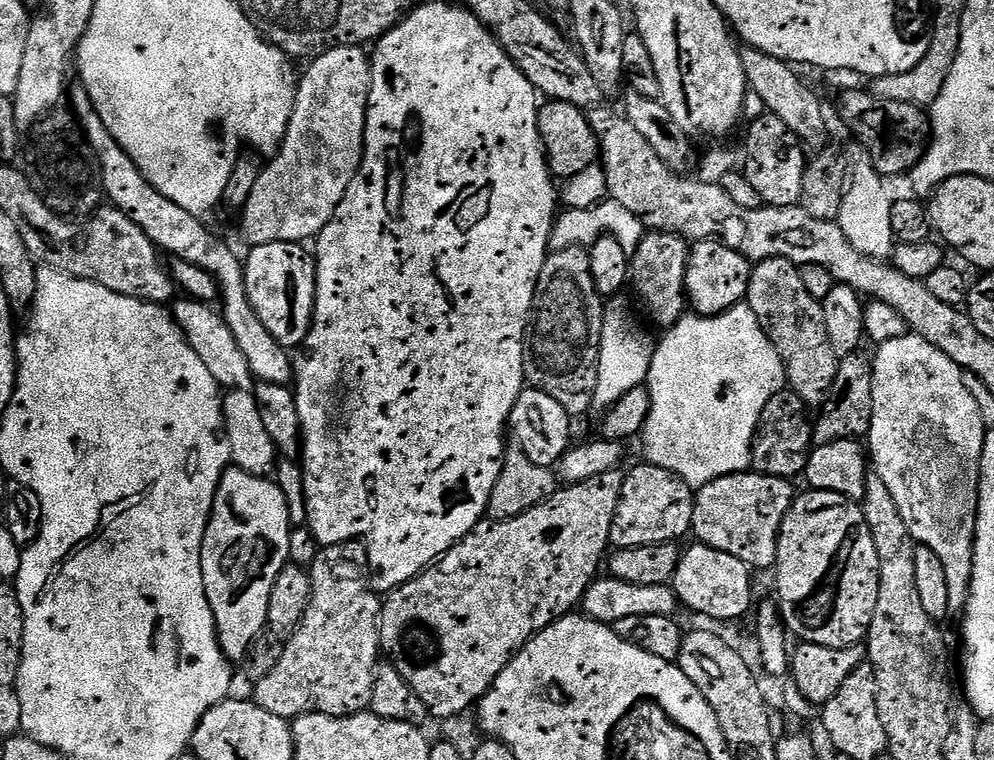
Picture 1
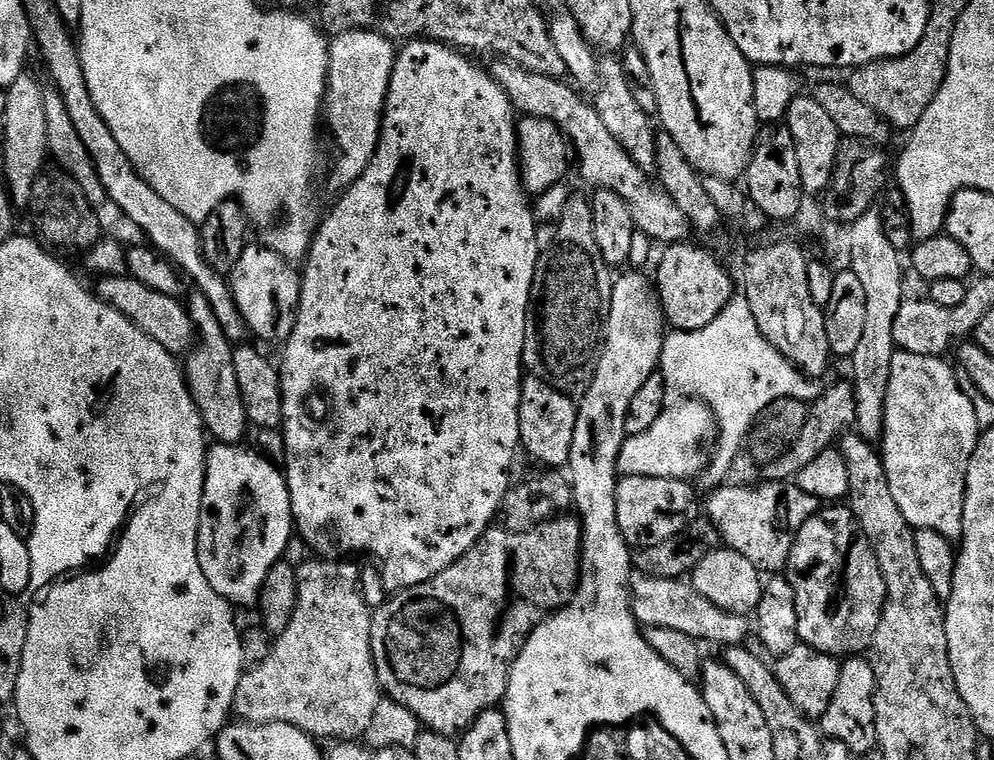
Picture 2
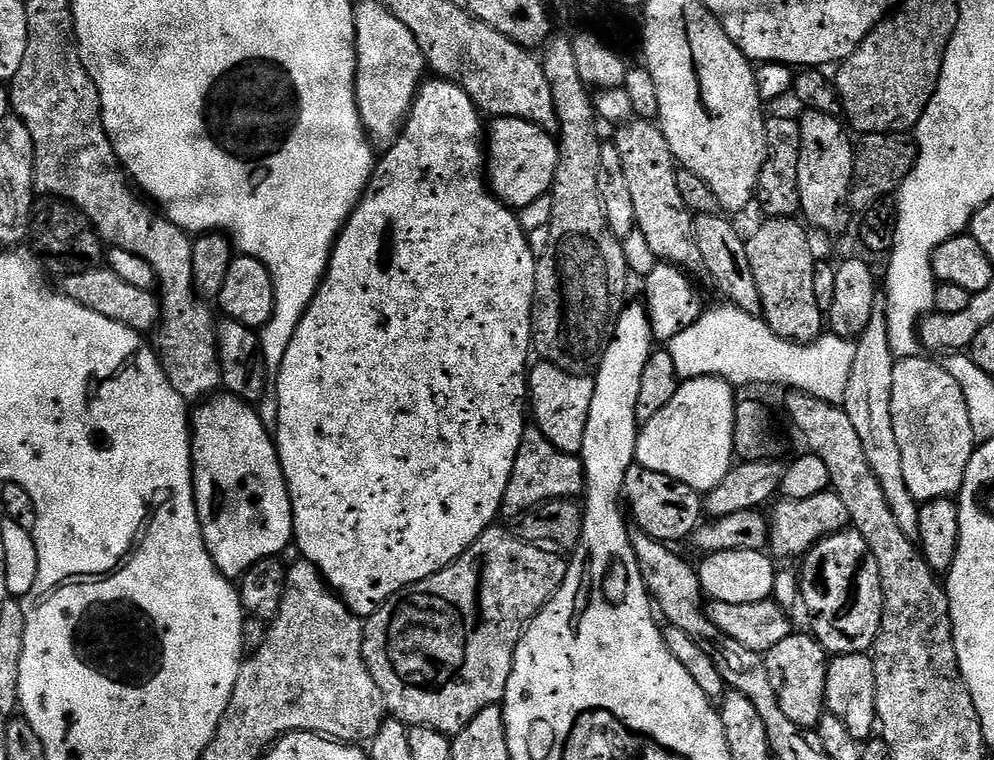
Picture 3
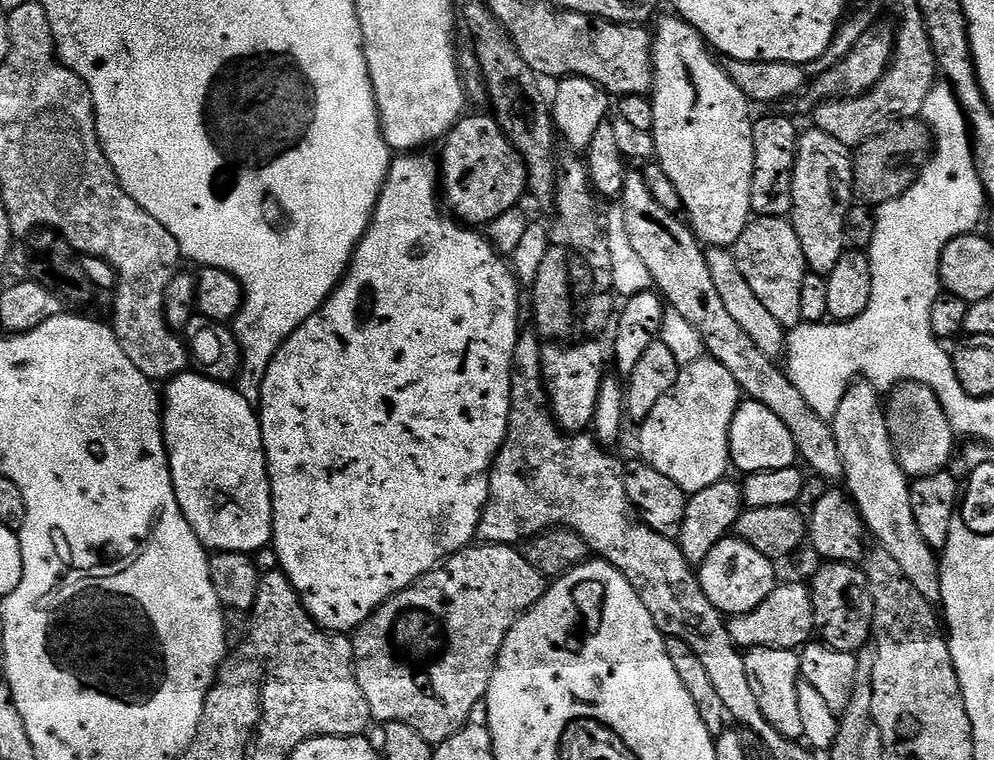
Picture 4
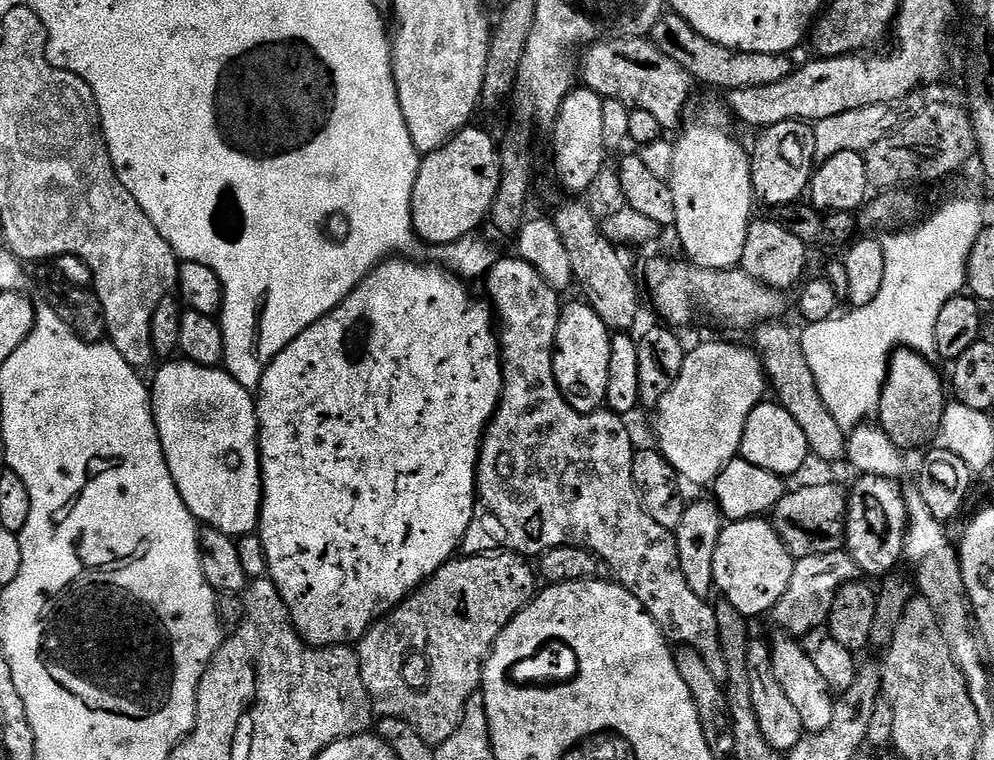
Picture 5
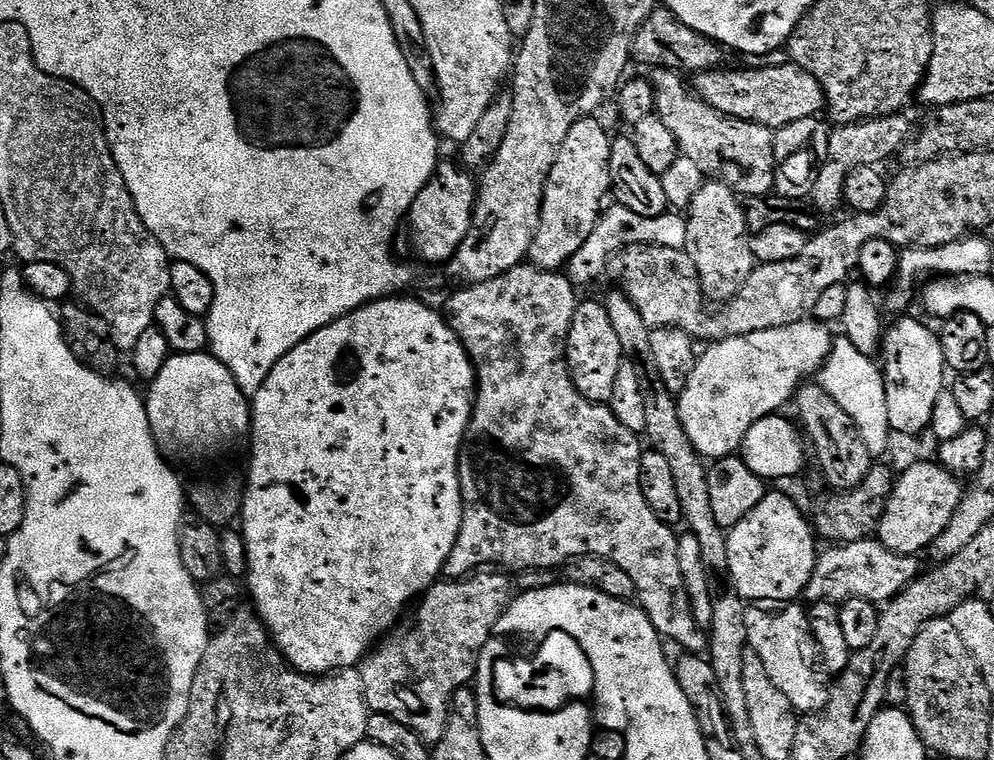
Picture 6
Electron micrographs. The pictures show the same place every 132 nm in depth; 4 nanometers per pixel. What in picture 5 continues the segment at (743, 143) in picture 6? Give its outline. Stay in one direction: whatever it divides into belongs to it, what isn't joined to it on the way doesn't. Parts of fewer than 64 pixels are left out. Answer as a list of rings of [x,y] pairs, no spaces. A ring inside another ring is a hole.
[[[605,38],[591,45],[583,53],[578,68],[583,87],[598,93],[605,100],[617,100],[629,110],[653,116],[664,128],[679,129],[685,119],[684,107],[692,96],[693,78],[682,70],[682,66],[678,66],[678,62],[674,62],[674,58],[666,58],[666,54],[662,54],[651,39],[636,39]]]

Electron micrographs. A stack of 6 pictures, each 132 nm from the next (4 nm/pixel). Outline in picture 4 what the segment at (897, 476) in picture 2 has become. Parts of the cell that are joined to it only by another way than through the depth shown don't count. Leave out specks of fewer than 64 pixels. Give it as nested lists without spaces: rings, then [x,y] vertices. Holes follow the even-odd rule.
[[[905,382],[891,389],[889,396],[892,397],[887,397],[886,400],[888,429],[897,459],[906,475],[909,478],[919,478],[945,471],[952,460],[958,433],[952,427],[952,419],[937,398],[936,391],[926,384]]]

